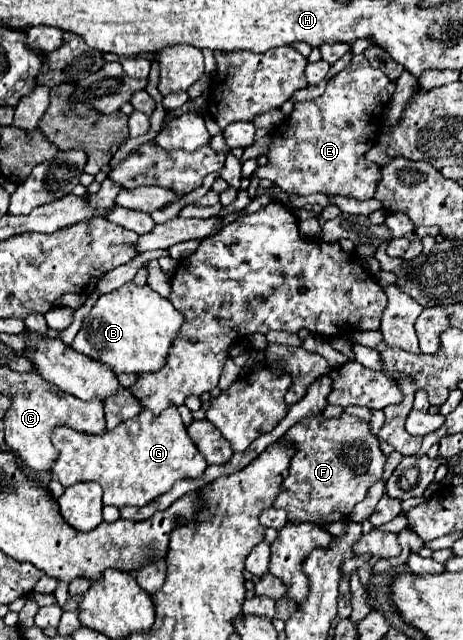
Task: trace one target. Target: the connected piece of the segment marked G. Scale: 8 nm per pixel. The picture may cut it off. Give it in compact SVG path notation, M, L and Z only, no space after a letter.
M168 407L160 415L152 415L150 411L144 409L140 415L128 421L122 421L116 429L104 431L102 435L88 435L88 433L80 433L62 425L52 431L52 443L58 449L58 459L54 461L50 469L52 475L64 487L70 487L72 483L78 483L78 481L96 481L104 489L104 505L116 505L116 507L124 507L124 505L144 507L154 497L170 491L170 487L176 481L200 477L204 469L208 467L208 463L204 461L196 445L192 445L192 439L188 437L186 425L182 423L176 407Z

